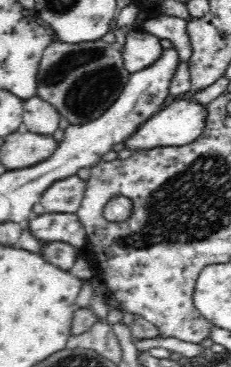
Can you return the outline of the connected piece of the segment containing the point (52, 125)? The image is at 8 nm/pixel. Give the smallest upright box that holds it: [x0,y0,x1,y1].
[22,96,61,137]

